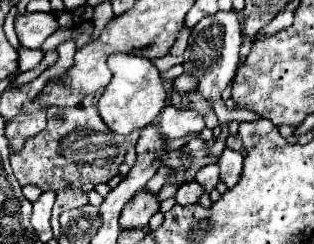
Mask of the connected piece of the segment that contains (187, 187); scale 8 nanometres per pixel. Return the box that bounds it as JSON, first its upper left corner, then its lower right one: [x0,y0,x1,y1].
[174,181,204,205]

